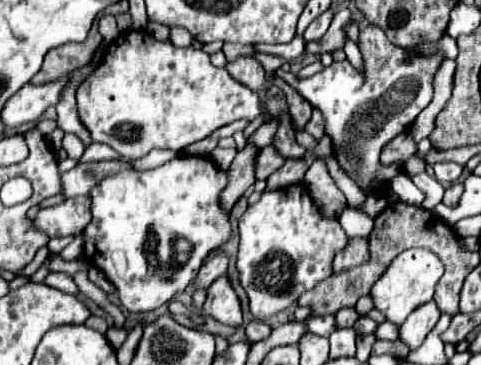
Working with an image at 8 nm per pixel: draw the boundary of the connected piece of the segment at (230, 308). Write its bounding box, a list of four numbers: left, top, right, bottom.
[203,277,241,327]

